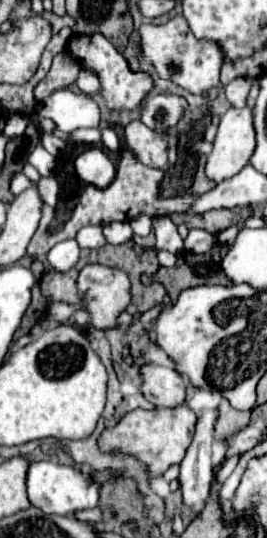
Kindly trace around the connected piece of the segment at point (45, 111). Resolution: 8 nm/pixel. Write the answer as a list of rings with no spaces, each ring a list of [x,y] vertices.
[[[56,90],[40,104],[38,114],[56,122],[60,132],[70,134],[76,128],[98,128],[100,108],[88,94]]]

